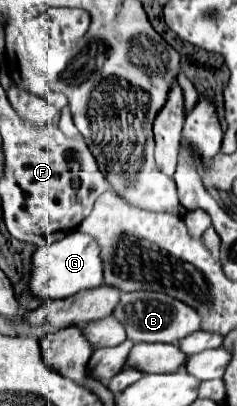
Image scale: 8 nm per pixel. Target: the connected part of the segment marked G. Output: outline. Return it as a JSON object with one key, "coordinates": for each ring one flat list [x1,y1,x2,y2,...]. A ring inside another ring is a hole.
{"coordinates":[[71,231,69,237,41,247,33,253,29,289,39,299,65,299,83,289,95,289,103,283,103,263,99,261,99,247,91,237]]}

